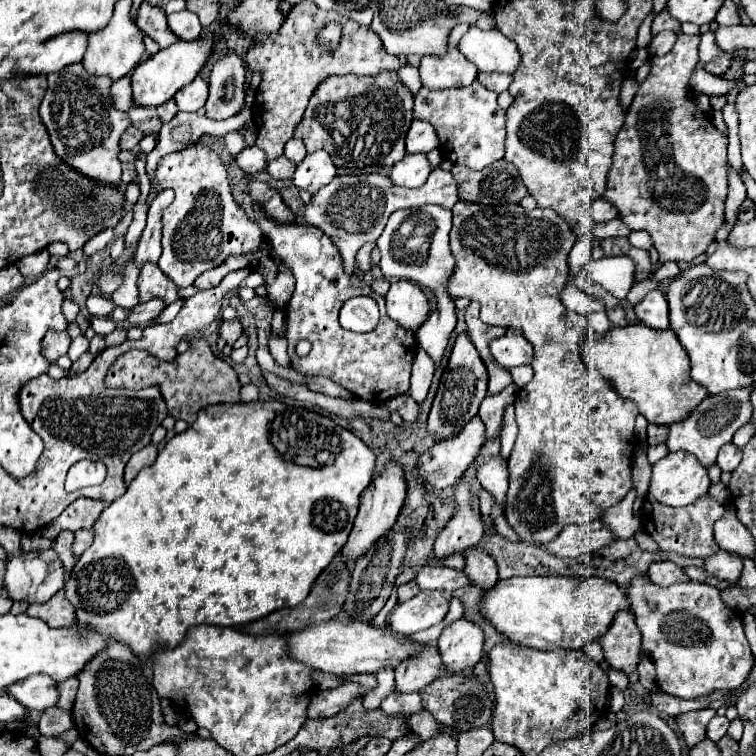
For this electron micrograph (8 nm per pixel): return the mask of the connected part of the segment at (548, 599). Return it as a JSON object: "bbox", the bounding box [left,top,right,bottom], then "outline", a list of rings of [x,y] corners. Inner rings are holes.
{"bbox":[480,577,630,651],"outline":[[[512,577],[498,581],[496,587],[484,593],[480,613],[492,621],[498,633],[520,645],[552,651],[552,649],[582,649],[590,641],[598,641],[612,625],[616,613],[630,611],[626,593],[614,583],[600,577]]]}

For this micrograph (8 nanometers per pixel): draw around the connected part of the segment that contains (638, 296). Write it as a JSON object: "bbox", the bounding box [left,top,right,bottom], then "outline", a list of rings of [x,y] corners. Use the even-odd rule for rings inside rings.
{"bbox":[626,279,656,307],"outline":[[[644,279],[644,281],[640,281],[638,285],[634,285],[632,289],[630,289],[630,293],[628,293],[628,297],[626,297],[626,301],[634,307],[634,305],[638,305],[644,297],[646,297],[646,293],[648,291],[652,291],[652,289],[656,289],[656,281],[650,281],[650,279]]]}

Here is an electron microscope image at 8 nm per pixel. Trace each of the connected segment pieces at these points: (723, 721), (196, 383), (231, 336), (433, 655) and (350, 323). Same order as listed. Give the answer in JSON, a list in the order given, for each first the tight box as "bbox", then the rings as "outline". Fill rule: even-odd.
[{"bbox":[706,717,730,741],"outline":[[[714,717],[710,723],[708,723],[708,731],[706,731],[706,737],[712,739],[712,741],[720,741],[724,735],[726,735],[726,729],[728,729],[730,721],[726,717]]]},{"bbox":[106,339,240,423],"outline":[[[192,339],[190,349],[176,357],[176,361],[166,362],[152,357],[142,349],[130,349],[122,353],[114,365],[106,373],[108,387],[126,387],[126,389],[142,389],[150,383],[158,383],[162,387],[162,397],[168,405],[168,413],[174,419],[184,419],[194,423],[200,409],[216,403],[240,403],[240,381],[234,369],[218,359],[206,339]]]},{"bbox":[220,319,242,345],"outline":[[[234,319],[234,321],[224,321],[222,327],[220,327],[220,337],[222,337],[226,343],[230,343],[230,345],[240,337],[240,333],[242,333],[242,323],[240,323],[238,319]]]},{"bbox":[396,645,440,693],"outline":[[[430,645],[422,657],[396,667],[396,693],[414,693],[428,687],[440,673],[440,655]]]},{"bbox":[340,297,378,333],"outline":[[[352,297],[340,309],[340,325],[348,331],[366,333],[378,323],[378,305],[370,297]]]}]

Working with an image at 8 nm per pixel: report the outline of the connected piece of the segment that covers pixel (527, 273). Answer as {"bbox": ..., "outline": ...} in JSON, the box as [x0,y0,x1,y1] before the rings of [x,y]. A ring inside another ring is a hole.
{"bbox":[448,201,638,545],"outline":[[[458,201],[452,215],[454,227],[450,231],[450,245],[456,257],[456,269],[448,283],[448,293],[452,299],[466,297],[478,301],[480,319],[484,323],[522,329],[522,335],[534,347],[534,379],[516,393],[515,401],[524,401],[524,405],[514,403],[518,437],[508,461],[510,485],[504,517],[520,541],[544,545],[554,541],[564,525],[590,523],[624,499],[632,487],[632,455],[636,445],[632,435],[638,409],[632,399],[620,397],[596,369],[584,365],[580,347],[590,331],[588,319],[570,313],[560,299],[570,275],[568,253],[576,241],[570,225],[554,213],[554,209],[536,207],[534,211],[526,211],[516,203],[490,207]]]}

